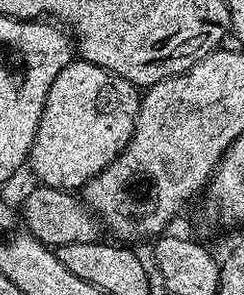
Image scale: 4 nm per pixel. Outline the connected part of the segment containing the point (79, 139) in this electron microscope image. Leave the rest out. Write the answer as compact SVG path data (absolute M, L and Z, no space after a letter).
M73 60L61 72L45 96L45 108L37 124L37 136L33 136L29 170L39 177L44 186L52 186L68 192L82 191L87 181L97 176L129 144L135 131L135 121L139 115L141 94L129 80L109 72L92 62Z

